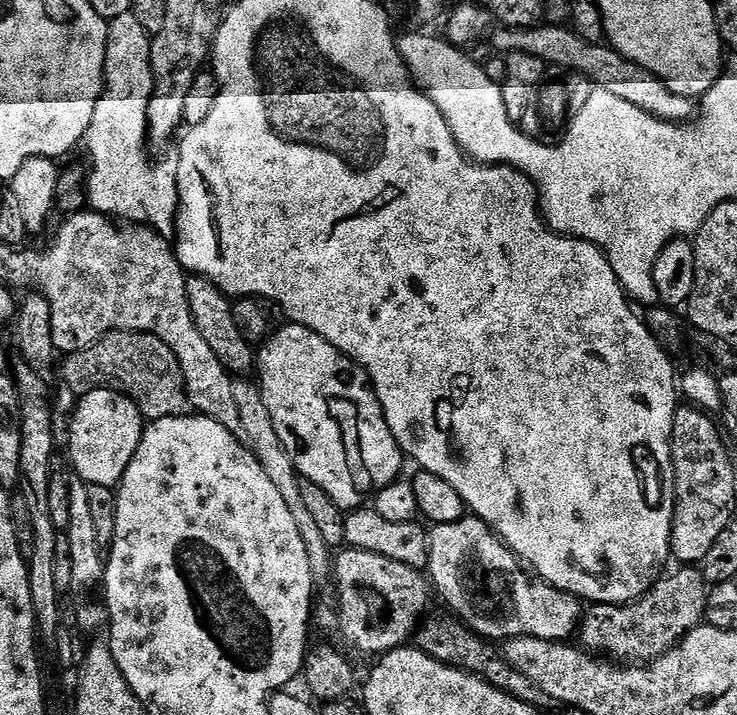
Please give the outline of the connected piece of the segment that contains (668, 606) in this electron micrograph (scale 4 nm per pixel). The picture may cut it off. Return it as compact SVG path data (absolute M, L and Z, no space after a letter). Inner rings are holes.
M692 566L677 569L673 576L657 579L631 604L592 604L578 625L579 643L589 653L603 654L616 662L651 662L669 652L689 630L700 627L710 591L703 571Z

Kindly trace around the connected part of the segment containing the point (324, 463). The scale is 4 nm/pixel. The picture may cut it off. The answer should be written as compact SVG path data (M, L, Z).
M288 322L285 325L285 328L277 327L258 348L260 393L262 402L266 402L270 410L274 430L278 430L278 442L286 446L286 454L290 454L297 473L320 486L339 509L361 507L377 486L395 481L401 475L400 463L405 463L406 457L400 451L363 368L348 356L328 360L327 354L333 349L326 338L301 324Z

